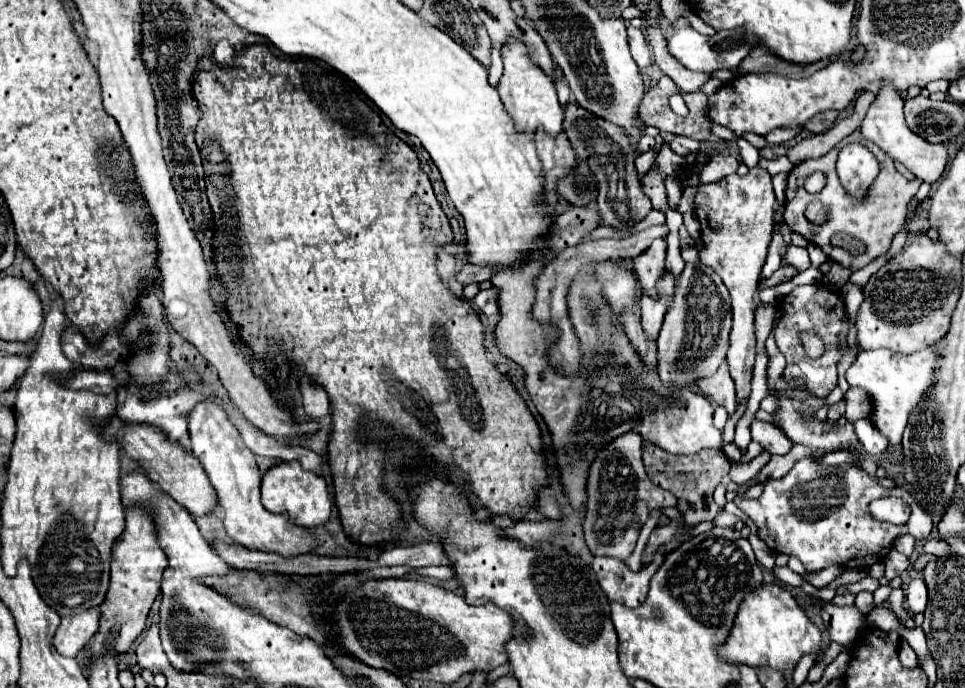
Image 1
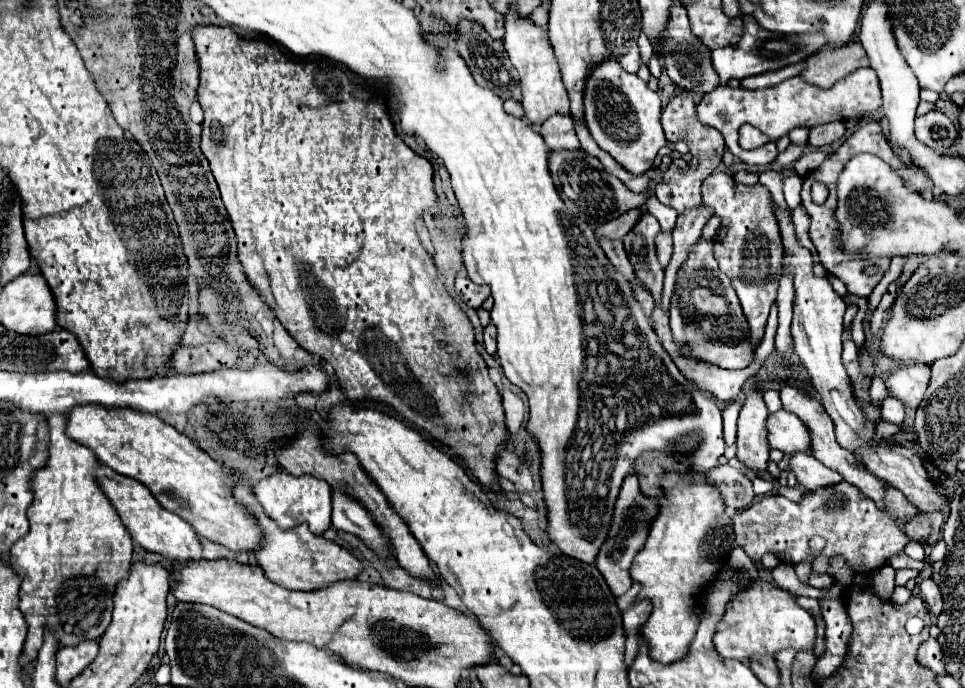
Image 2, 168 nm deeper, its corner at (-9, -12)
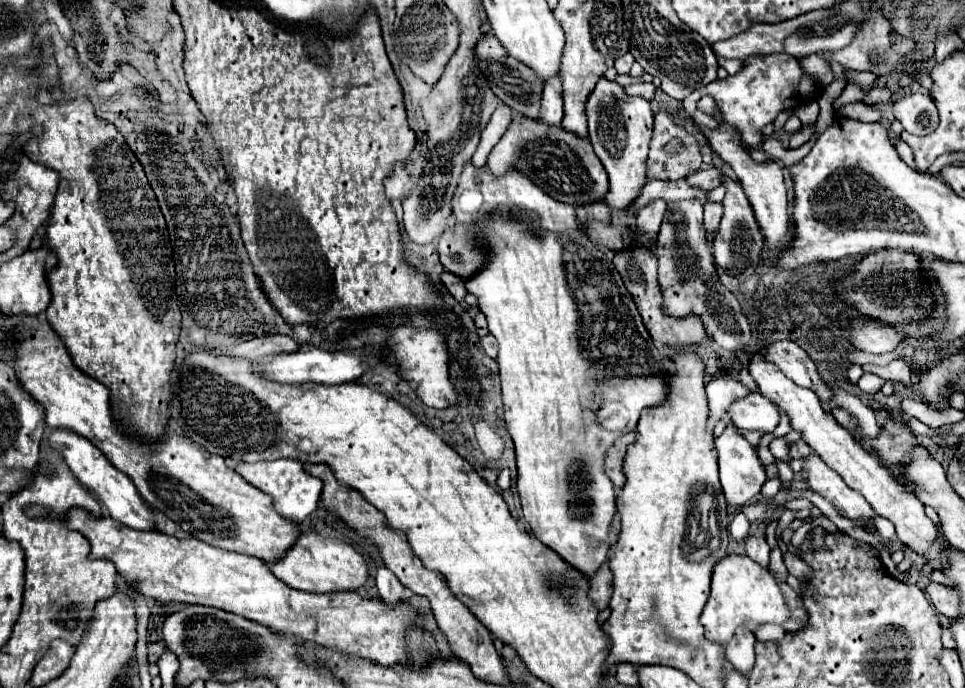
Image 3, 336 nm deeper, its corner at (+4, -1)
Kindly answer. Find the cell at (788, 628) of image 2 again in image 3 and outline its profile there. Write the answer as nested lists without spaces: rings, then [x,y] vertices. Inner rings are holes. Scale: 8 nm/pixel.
[[[726,555],[722,561],[718,561],[712,573],[712,593],[700,617],[704,635],[710,641],[726,645],[738,627],[754,629],[764,623],[782,625],[788,615],[790,611],[784,603],[778,583],[768,569],[760,567],[746,555]]]

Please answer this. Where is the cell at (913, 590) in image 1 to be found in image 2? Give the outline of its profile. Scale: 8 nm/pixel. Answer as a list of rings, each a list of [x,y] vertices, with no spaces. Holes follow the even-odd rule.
[[[923,580],[919,584],[921,588],[921,600],[927,604],[931,616],[939,616],[943,612],[943,602],[941,602],[941,596],[939,596],[939,586],[933,582],[933,580]]]

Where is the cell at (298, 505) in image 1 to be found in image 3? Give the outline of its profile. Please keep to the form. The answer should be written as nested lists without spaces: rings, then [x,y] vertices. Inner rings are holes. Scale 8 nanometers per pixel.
[[[276,459],[276,461],[258,461],[258,463],[238,463],[236,473],[240,473],[256,489],[268,493],[274,499],[274,509],[290,521],[302,523],[316,511],[320,491],[322,491],[322,481],[306,473],[300,461]]]

